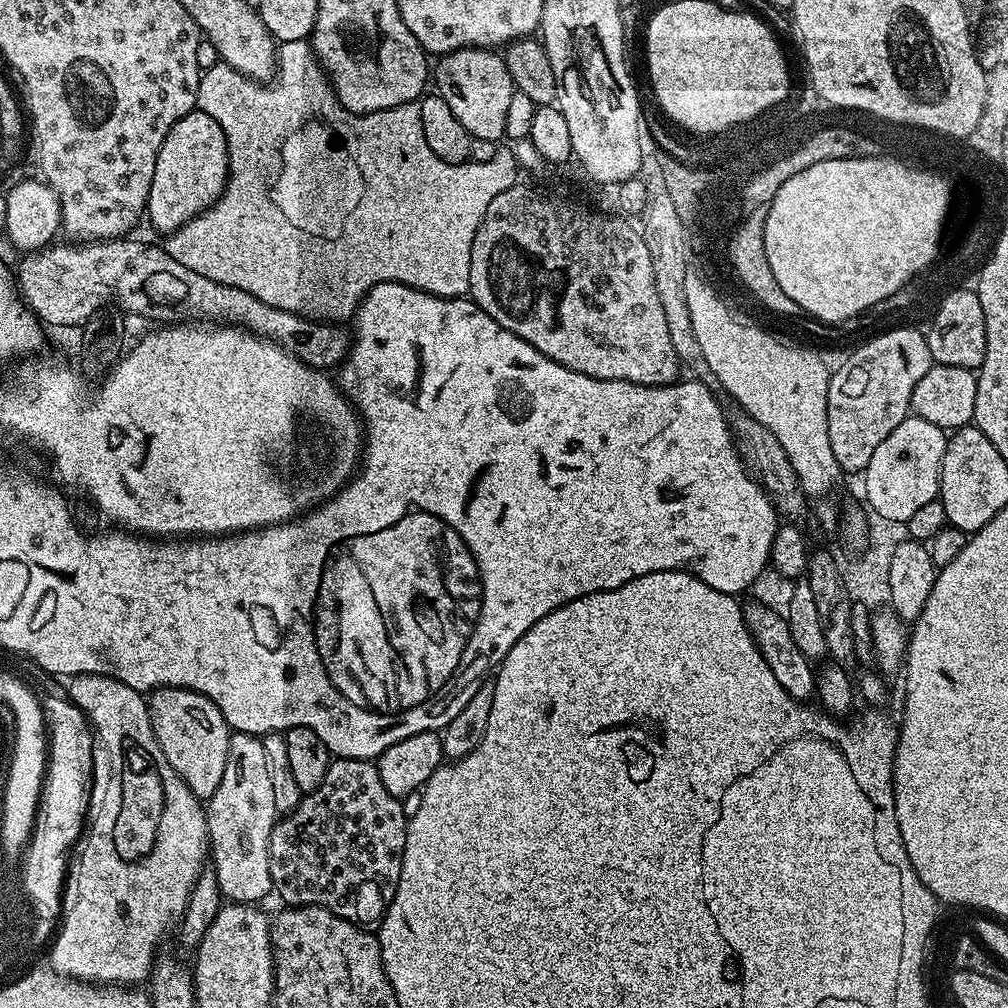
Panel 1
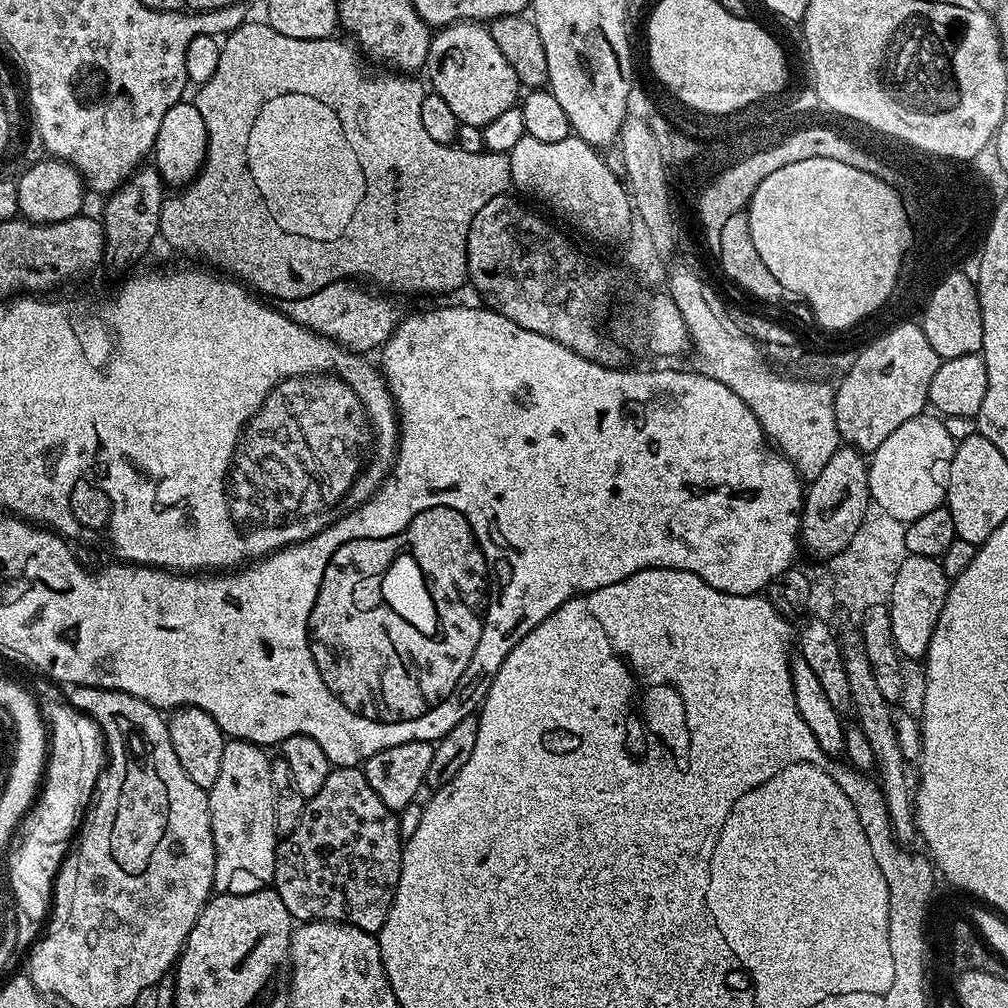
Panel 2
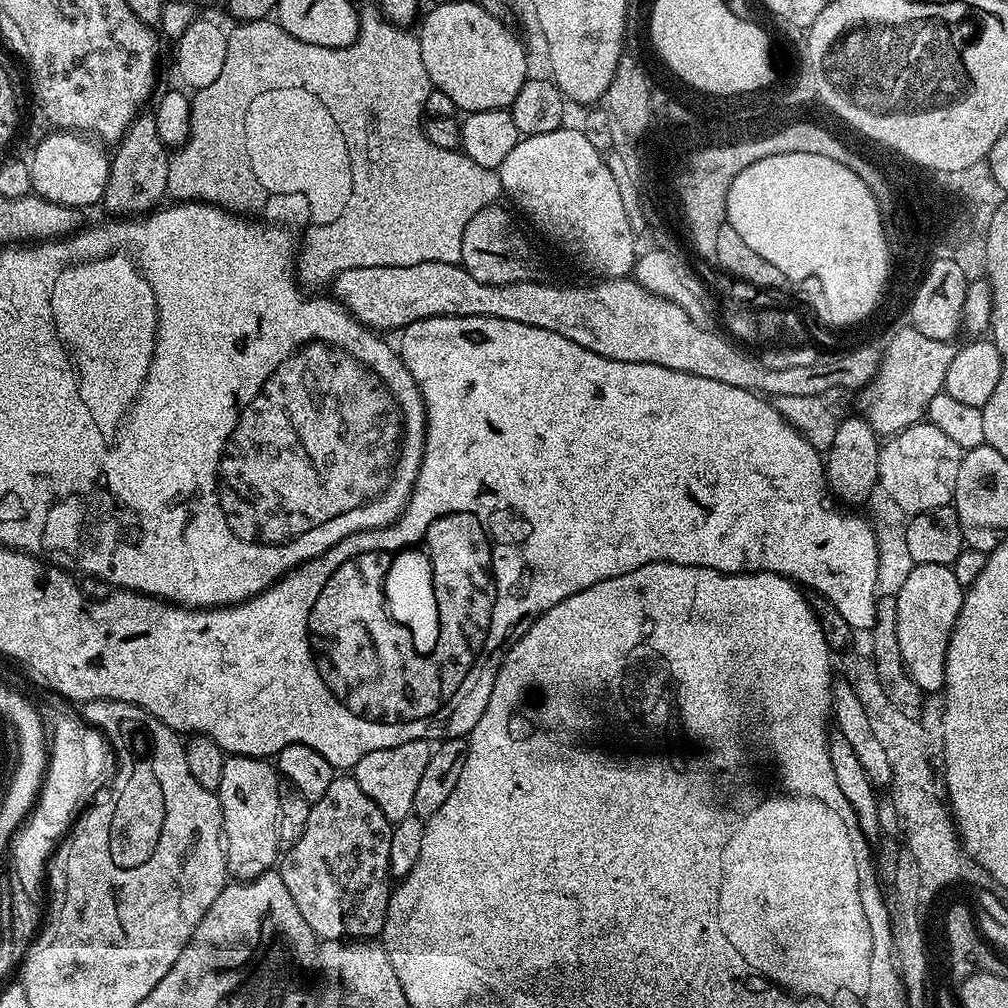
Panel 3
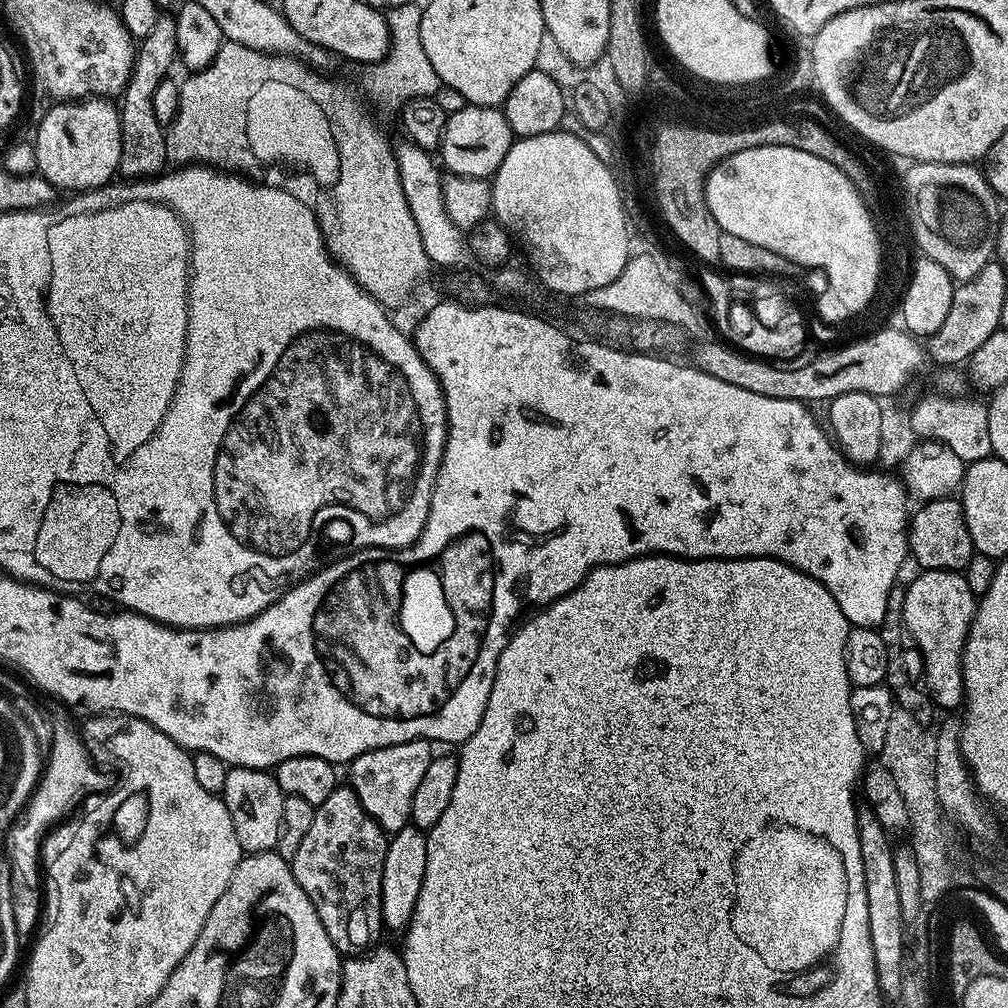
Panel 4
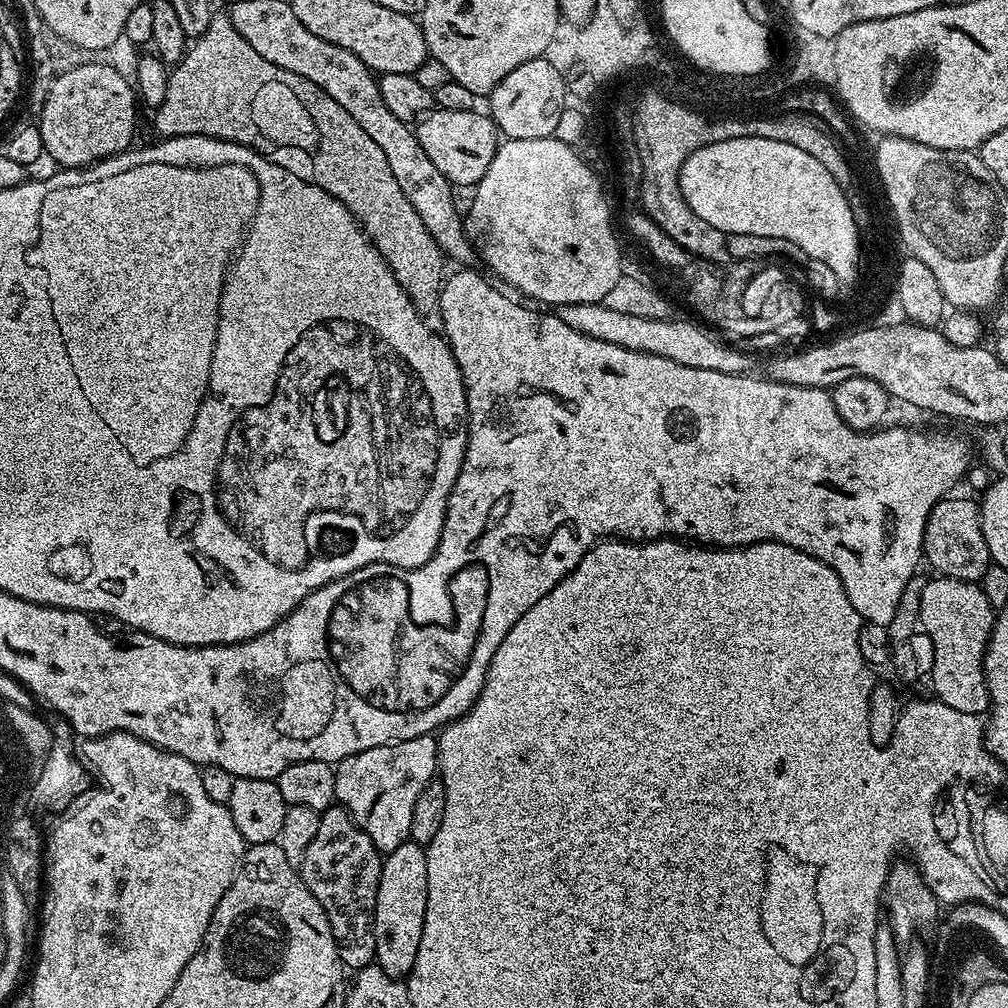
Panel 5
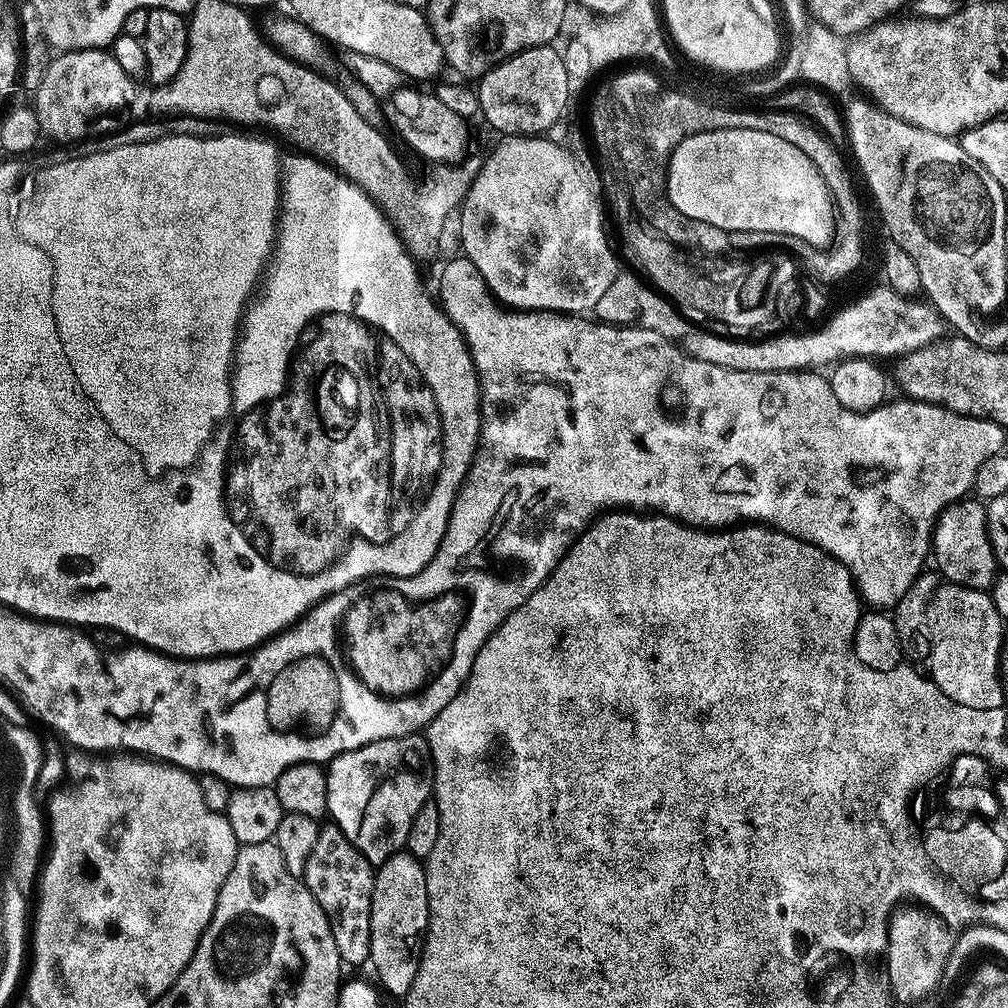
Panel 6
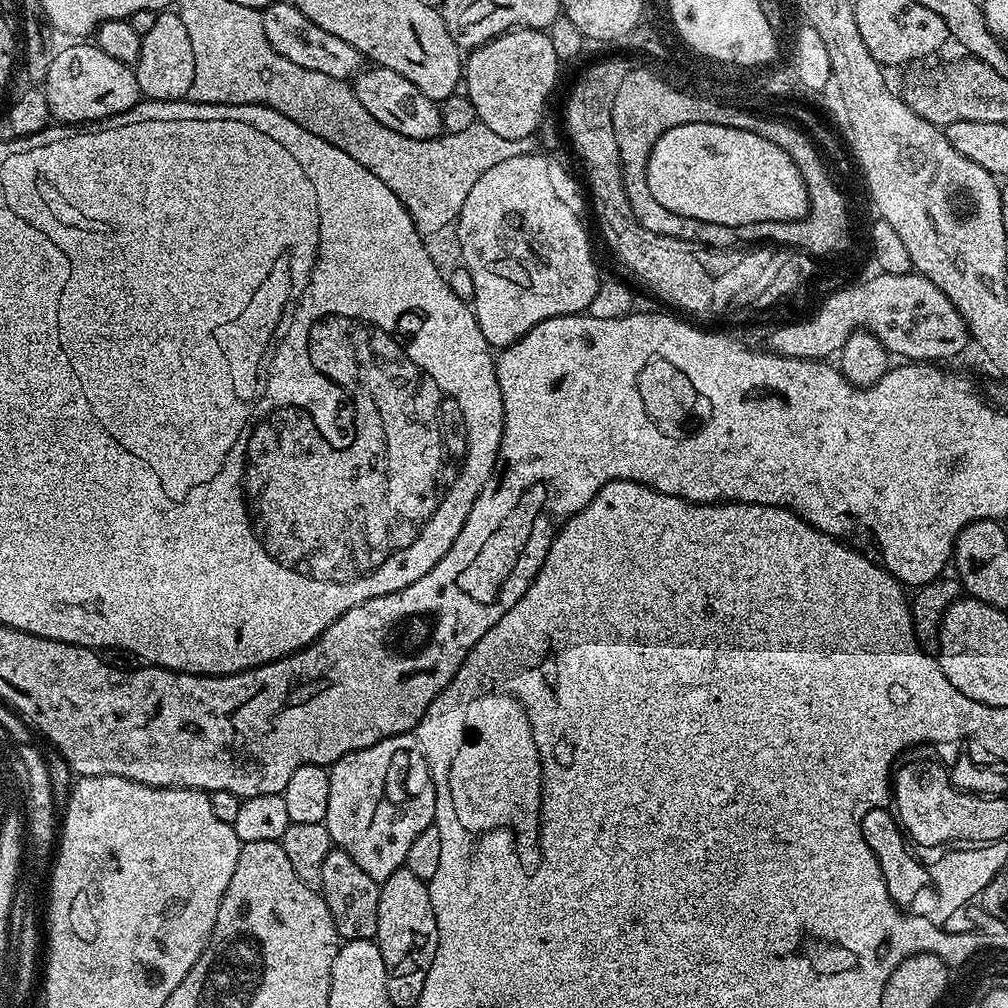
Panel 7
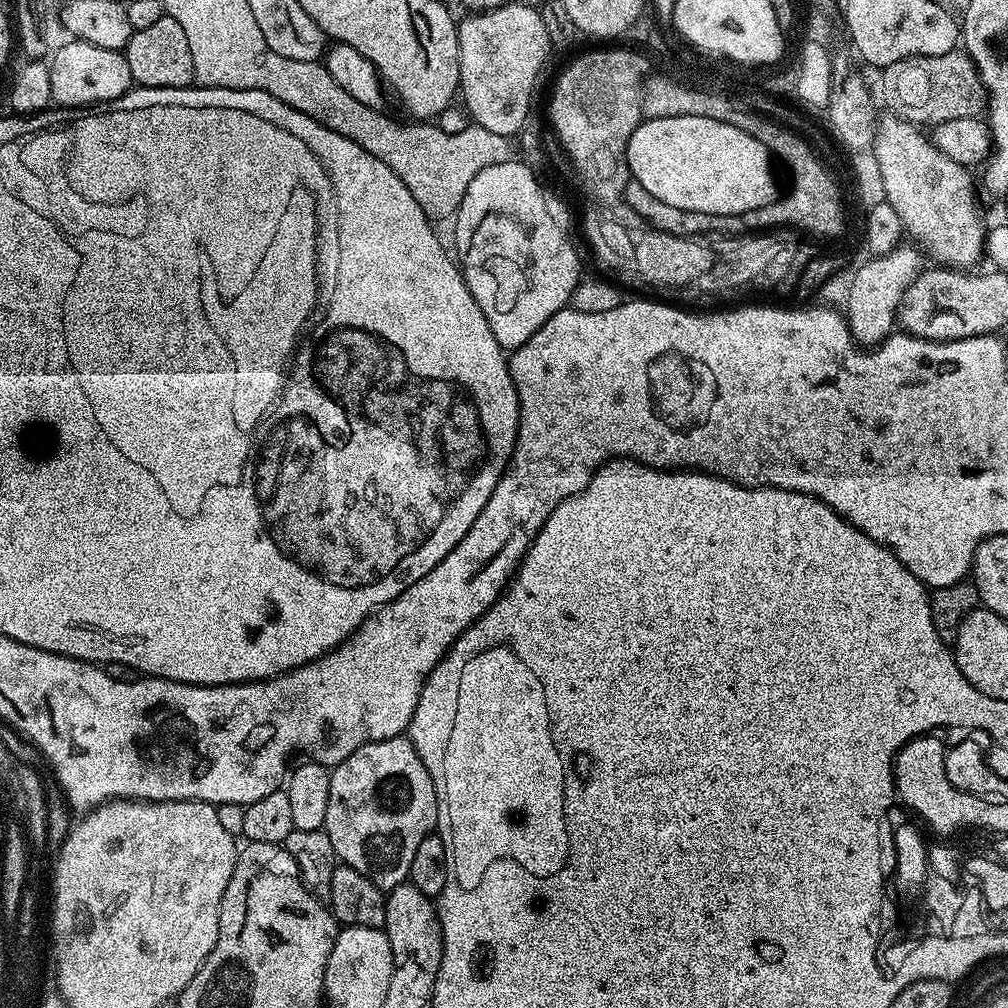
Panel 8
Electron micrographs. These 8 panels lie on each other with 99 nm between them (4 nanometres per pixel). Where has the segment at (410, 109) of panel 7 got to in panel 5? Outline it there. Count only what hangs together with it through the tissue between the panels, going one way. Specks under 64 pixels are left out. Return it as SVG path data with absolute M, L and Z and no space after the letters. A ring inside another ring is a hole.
M437 107L415 125L414 131L422 150L426 150L430 162L442 170L442 174L453 186L474 186L490 170L498 147L498 129L491 115L483 111L448 110Z

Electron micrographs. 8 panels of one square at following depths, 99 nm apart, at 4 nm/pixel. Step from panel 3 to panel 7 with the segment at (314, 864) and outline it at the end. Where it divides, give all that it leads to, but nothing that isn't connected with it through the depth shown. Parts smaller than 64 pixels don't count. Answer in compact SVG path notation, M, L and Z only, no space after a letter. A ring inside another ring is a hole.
M333 847L330 854L326 854L326 862L322 862L322 882L318 889L323 896L330 914L334 918L334 926L338 930L341 941L370 940L378 930L378 898L380 884L350 854L341 848Z

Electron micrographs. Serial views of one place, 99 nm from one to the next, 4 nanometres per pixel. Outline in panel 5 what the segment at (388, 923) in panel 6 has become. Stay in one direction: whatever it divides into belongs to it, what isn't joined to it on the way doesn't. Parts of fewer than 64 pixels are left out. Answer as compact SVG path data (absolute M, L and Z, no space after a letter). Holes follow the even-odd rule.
M411 838L383 857L376 909L372 915L375 963L396 980L407 978L412 972L414 958L418 958L418 942L422 942L422 926L426 918L427 857L425 845L415 844Z

